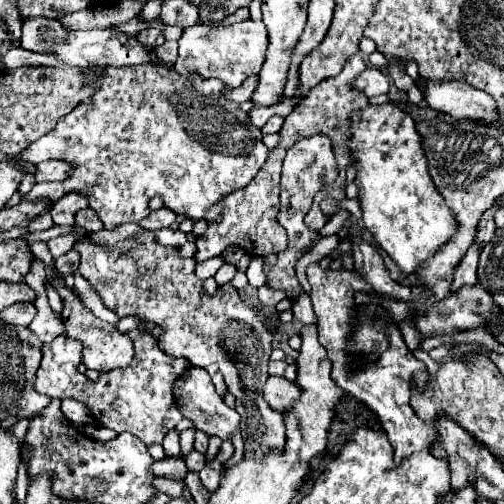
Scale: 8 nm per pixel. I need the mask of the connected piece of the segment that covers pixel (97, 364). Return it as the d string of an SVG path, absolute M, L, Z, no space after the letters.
M53 279L53 285L57 287L57 293L63 299L63 321L65 321L65 329L67 335L81 341L83 343L83 357L81 361L85 363L87 369L95 369L95 371L111 371L115 367L127 367L133 359L133 343L129 339L127 333L117 331L117 327L97 319L81 301L77 295L71 293L71 289L67 289L63 283L59 283L57 279Z

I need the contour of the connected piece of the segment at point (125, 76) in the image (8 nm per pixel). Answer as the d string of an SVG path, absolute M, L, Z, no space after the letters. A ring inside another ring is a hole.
M141 65L141 67L105 67L105 75L93 83L93 103L83 103L69 115L61 117L57 127L31 143L21 159L31 163L59 159L67 161L73 171L59 183L37 183L25 199L35 201L49 197L53 201L75 191L89 199L89 207L103 221L105 229L119 223L137 223L151 210L149 199L159 195L169 209L177 215L185 213L189 219L199 221L205 209L215 205L221 197L235 189L245 187L255 173L263 167L269 149L261 141L261 129L247 121L247 113L235 101L225 99L225 83L219 79L201 79L199 75L183 77L175 69Z

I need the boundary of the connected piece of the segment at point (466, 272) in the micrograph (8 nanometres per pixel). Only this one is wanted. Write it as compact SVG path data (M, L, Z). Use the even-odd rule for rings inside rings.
M475 243L471 245L471 249L467 251L467 255L463 257L461 265L457 265L455 269L455 277L453 277L453 291L459 291L465 285L475 285L477 283L477 261L479 261L479 253Z

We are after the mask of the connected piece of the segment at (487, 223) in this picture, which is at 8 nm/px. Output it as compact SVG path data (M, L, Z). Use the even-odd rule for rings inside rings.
M489 211L481 217L479 225L477 225L477 233L475 236L475 243L484 247L494 236L495 223L493 223L493 215L489 215Z

